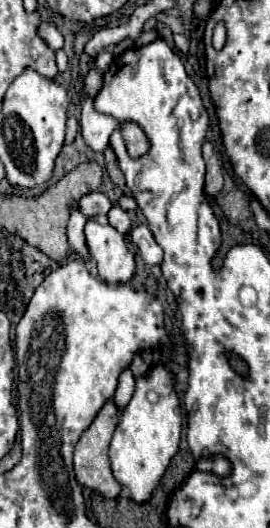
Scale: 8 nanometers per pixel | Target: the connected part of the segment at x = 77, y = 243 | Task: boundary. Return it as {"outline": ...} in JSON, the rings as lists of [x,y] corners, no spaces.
{"outline":[[[73,209],[69,223],[67,223],[67,237],[69,237],[69,245],[73,247],[73,251],[77,251],[81,257],[89,257],[87,245],[85,245],[85,235],[83,235],[83,227],[87,223],[87,215],[81,213],[81,209]]]}

